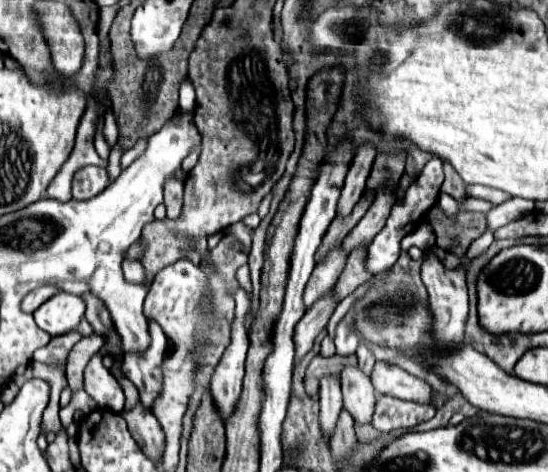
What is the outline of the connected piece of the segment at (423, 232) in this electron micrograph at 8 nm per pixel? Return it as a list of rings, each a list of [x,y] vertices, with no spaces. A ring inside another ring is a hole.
[[[422,223],[422,225],[416,227],[416,231],[408,233],[408,235],[402,239],[402,249],[408,251],[408,249],[410,249],[410,243],[416,243],[416,247],[430,247],[430,245],[434,245],[434,239],[436,239],[436,237],[434,237],[430,225],[428,225],[428,223]]]

